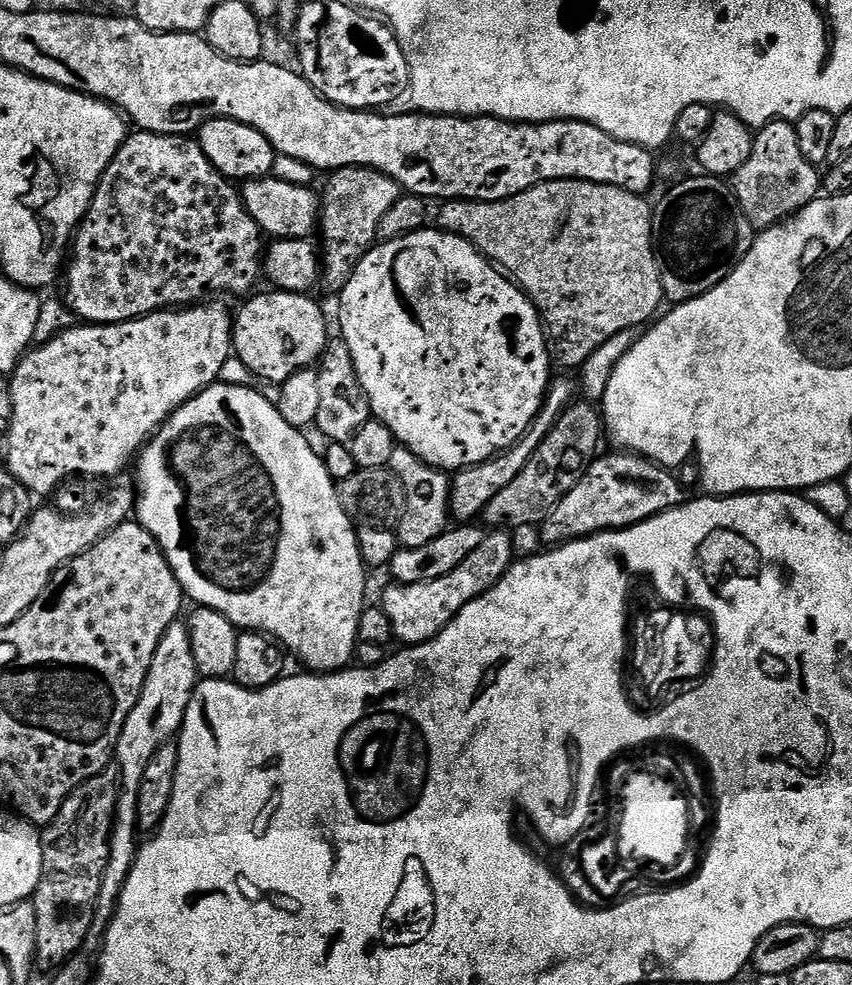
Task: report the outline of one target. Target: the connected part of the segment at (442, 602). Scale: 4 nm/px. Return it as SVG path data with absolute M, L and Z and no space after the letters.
M504 530L489 531L482 546L478 546L478 550L474 550L474 554L470 554L462 566L454 566L450 574L434 578L434 582L389 583L389 588L384 592L382 607L392 619L393 637L397 641L401 640L399 643L404 646L425 644L426 641L433 640L466 605L474 602L474 598L490 591L514 563L512 540L508 536L511 535Z

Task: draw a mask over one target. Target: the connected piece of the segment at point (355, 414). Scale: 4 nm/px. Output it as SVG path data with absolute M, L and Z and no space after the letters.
M332 338L328 341L328 347L318 364L320 377L318 386L320 388L320 408L318 409L318 418L316 419L315 431L320 431L325 436L325 441L333 444L351 445L354 434L366 426L366 422L373 419L372 407L366 398L366 390L362 390L362 382L358 382L358 374L354 370L354 358L350 358L350 346L342 338Z

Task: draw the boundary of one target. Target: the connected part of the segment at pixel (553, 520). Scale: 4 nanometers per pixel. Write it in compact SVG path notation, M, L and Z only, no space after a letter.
M612 450L612 453L597 456L595 462L582 474L578 486L558 502L558 506L544 519L539 529L540 536L545 540L545 545L559 546L569 544L575 540L581 540L587 536L596 536L599 532L618 532L621 528L632 528L635 524L641 524L652 516L668 512L679 504L685 503L684 488L675 480L673 473L667 468L648 460L645 456L637 456L634 452Z

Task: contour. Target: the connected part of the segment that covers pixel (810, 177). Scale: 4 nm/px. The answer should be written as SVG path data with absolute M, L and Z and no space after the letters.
M773 120L755 133L750 158L746 158L742 170L731 176L730 183L744 217L752 223L753 229L763 230L773 228L795 212L801 212L808 203L817 199L822 188L822 176L817 165L802 155L795 123Z

